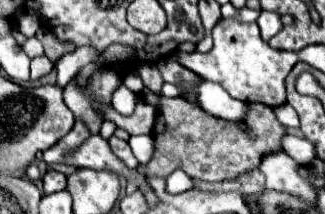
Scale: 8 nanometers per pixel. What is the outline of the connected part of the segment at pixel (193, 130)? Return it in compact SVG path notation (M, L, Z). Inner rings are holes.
M144 64L136 68L138 76L142 78L144 86L160 98L158 114L154 122L154 154L146 166L140 170L146 176L168 176L174 170L184 170L192 180L204 182L220 182L232 180L242 174L248 174L260 166L260 160L268 152L282 150L282 136L286 134L286 126L276 120L272 108L264 104L250 104L244 120L240 122L226 122L202 112L196 104L190 104L184 98L166 98L160 92L164 84L156 64Z

